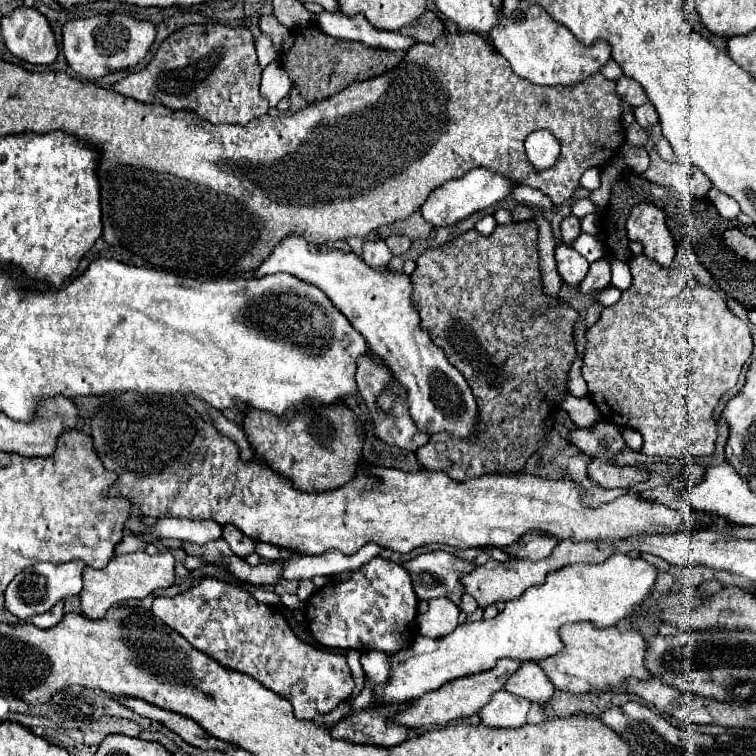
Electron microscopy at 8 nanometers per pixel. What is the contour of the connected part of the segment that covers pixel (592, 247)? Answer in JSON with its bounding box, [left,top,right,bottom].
[572,232,602,262]

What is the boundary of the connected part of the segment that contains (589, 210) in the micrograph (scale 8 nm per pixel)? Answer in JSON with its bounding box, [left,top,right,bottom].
[572,198,594,218]

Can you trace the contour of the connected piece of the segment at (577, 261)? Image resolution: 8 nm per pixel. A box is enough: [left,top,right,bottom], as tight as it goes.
[554,244,588,286]

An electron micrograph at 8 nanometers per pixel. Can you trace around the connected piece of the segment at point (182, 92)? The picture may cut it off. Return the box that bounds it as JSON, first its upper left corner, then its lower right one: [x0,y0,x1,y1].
[112,24,268,126]

